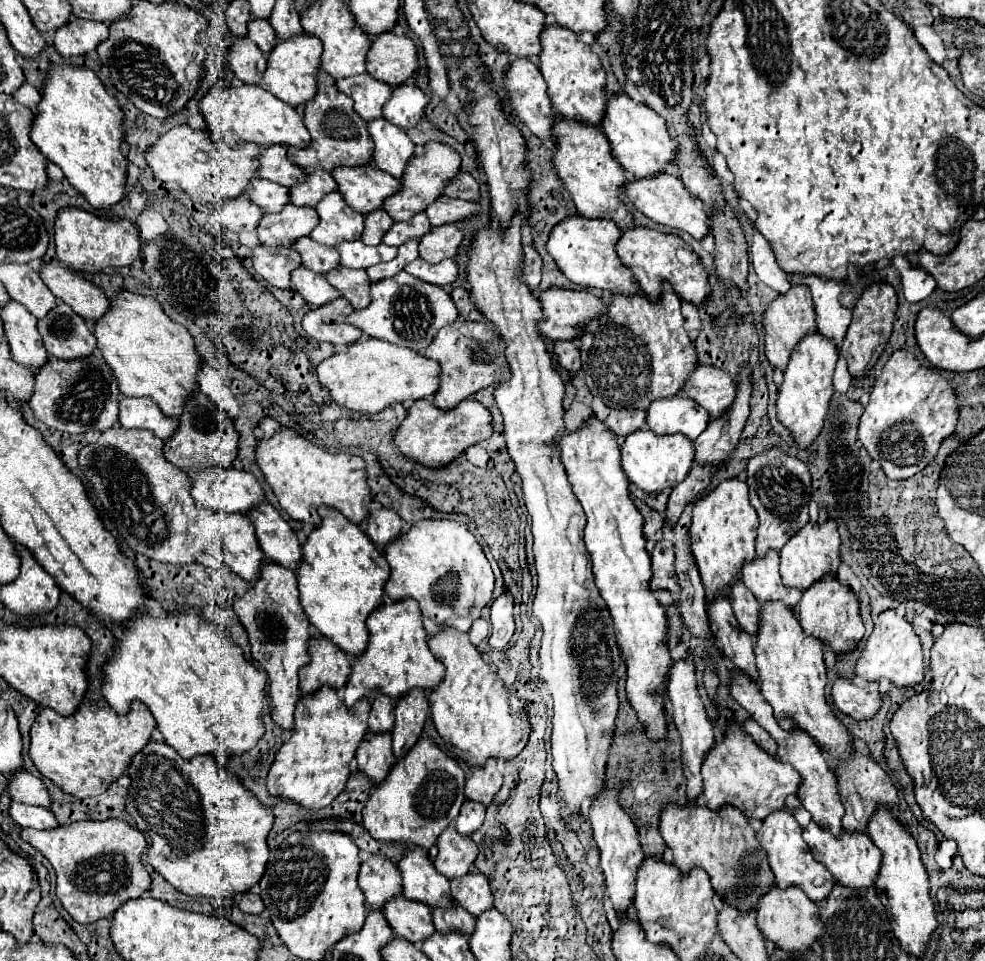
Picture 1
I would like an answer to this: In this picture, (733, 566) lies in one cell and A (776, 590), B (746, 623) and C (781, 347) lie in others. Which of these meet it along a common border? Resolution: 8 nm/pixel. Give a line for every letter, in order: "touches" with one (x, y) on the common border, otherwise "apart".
A: touches (744, 566)
B: touches (732, 586)
C: apart

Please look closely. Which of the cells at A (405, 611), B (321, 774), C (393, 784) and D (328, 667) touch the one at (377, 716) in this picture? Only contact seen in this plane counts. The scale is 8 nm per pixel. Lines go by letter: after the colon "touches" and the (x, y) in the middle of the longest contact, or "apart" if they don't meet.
A: touches (385, 695)
B: touches (368, 715)
C: apart
D: apart

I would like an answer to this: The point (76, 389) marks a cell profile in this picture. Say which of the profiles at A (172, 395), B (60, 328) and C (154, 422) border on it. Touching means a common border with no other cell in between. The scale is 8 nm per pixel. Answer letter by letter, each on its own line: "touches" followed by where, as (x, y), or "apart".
A: touches (112, 372)
B: touches (72, 359)
C: touches (118, 409)

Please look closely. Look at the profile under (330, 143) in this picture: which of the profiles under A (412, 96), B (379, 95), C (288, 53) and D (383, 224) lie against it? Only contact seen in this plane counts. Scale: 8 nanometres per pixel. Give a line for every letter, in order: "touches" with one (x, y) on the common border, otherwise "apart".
A: apart
B: touches (352, 100)
C: touches (316, 91)
D: apart

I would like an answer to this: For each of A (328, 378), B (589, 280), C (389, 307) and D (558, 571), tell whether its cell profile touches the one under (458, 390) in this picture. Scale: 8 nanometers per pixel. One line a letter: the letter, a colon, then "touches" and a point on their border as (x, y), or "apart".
A: touches (440, 370)
B: apart
C: touches (437, 332)
D: touches (504, 350)

